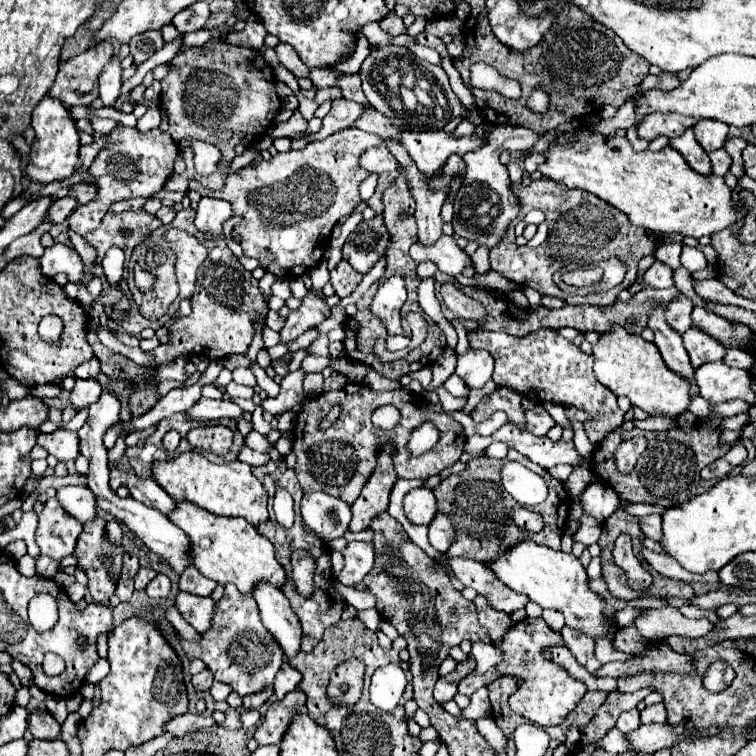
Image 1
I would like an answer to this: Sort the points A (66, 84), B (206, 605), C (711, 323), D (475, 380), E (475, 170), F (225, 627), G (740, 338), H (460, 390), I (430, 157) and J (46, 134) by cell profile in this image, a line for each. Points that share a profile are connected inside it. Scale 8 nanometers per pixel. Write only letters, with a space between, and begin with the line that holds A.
A
B
C G
D
E
F
H
I
J

